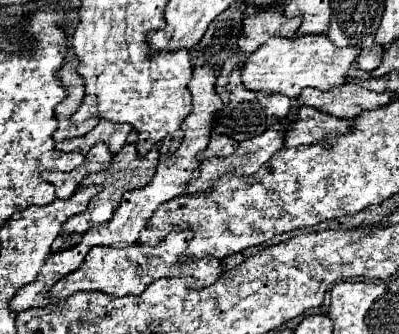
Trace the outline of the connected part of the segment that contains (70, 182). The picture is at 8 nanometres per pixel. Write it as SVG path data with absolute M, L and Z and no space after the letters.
M76 168L72 172L44 172L42 178L56 186L56 198L70 198L76 186L92 172L102 172L106 168Z

